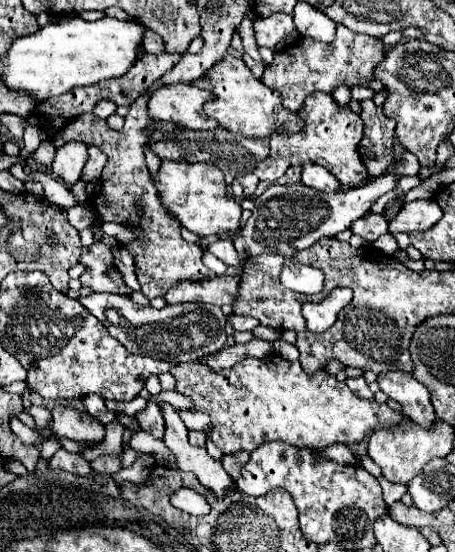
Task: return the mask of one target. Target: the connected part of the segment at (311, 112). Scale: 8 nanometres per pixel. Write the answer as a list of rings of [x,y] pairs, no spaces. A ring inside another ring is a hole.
[[[316,91],[314,95],[306,97],[306,103],[302,105],[302,111],[298,111],[298,117],[304,121],[302,131],[298,135],[278,135],[270,139],[270,157],[260,163],[252,173],[246,173],[232,183],[232,193],[234,197],[246,199],[254,195],[258,183],[262,181],[276,181],[278,171],[290,165],[302,165],[306,161],[314,161],[322,167],[326,167],[342,185],[358,187],[366,179],[366,169],[358,157],[356,145],[362,139],[362,119],[356,115],[348,105],[338,105],[332,95],[326,95],[322,91]],[[268,165],[268,169],[266,169]]]

